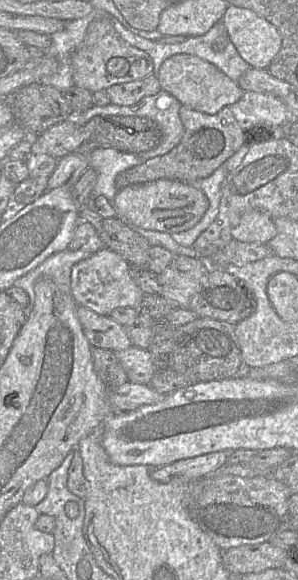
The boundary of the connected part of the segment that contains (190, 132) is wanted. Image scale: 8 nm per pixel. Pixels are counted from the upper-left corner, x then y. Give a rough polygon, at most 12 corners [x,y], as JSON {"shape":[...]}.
{"shape":[[181,105],[183,136],[119,173],[117,190],[202,180],[247,144],[229,106]]}

